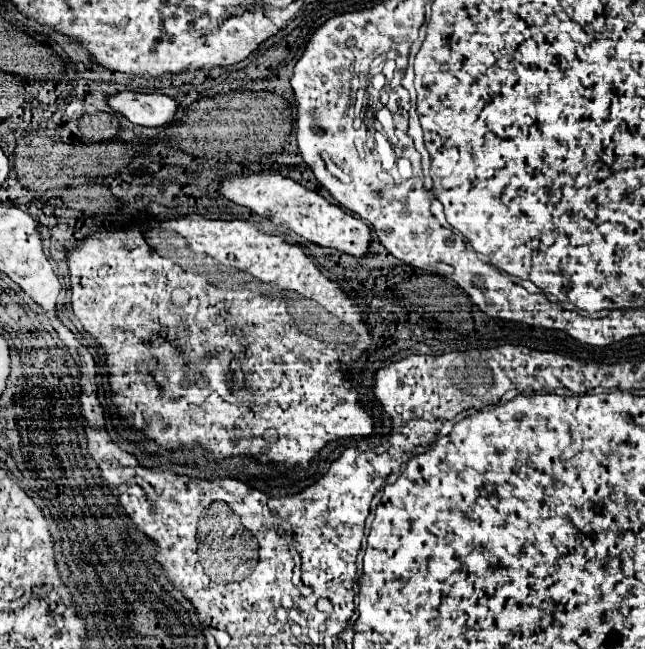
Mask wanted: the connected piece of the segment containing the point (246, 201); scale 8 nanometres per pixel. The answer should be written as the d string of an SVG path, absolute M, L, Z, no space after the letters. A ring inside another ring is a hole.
M256 173L248 177L226 177L220 181L220 195L234 201L236 205L244 205L254 213L274 221L276 225L284 225L300 237L316 243L320 247L332 247L342 253L362 257L370 245L370 229L364 221L348 215L338 205L328 203L322 195L308 191L300 183L282 177L280 173Z

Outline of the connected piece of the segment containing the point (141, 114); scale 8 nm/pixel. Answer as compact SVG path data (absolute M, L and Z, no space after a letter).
M122 91L106 97L106 103L114 113L126 117L134 125L144 125L144 127L168 125L178 109L174 99L160 93Z

